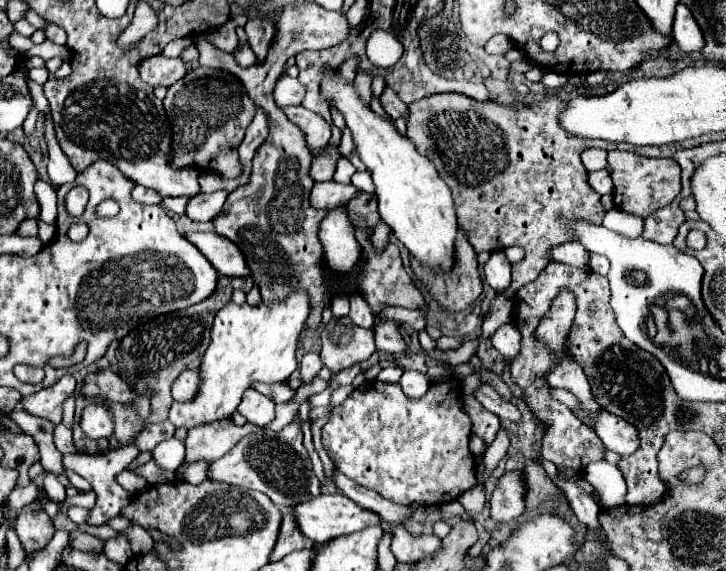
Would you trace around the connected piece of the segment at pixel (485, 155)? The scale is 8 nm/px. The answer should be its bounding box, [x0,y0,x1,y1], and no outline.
[407,92,701,298]

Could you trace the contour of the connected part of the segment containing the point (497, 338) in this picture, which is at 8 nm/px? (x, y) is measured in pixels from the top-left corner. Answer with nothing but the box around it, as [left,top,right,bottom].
[493,324,521,360]

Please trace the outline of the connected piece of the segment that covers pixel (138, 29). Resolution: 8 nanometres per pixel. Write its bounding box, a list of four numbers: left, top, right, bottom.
[119,2,157,46]

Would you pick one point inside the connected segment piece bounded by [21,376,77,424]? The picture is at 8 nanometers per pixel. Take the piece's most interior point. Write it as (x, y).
(48, 403)

